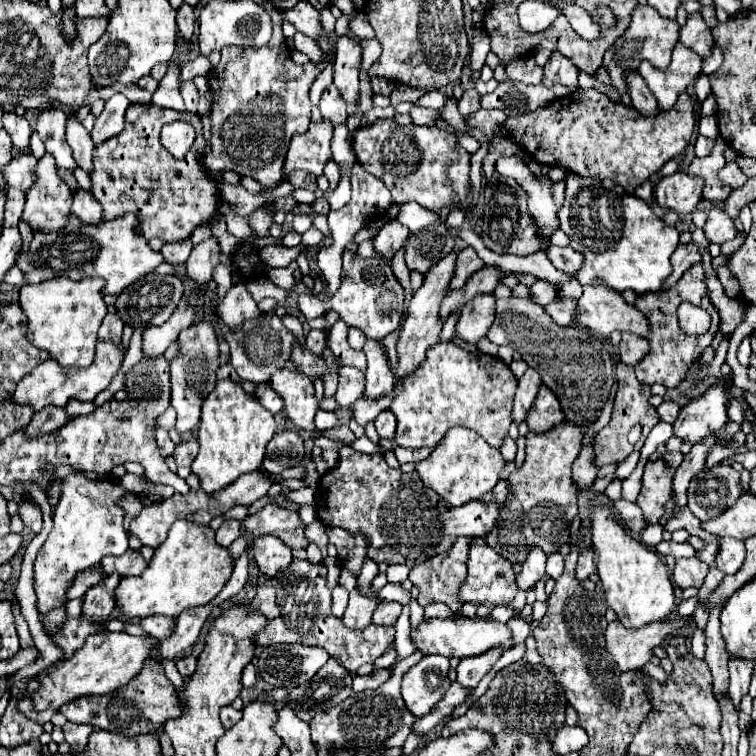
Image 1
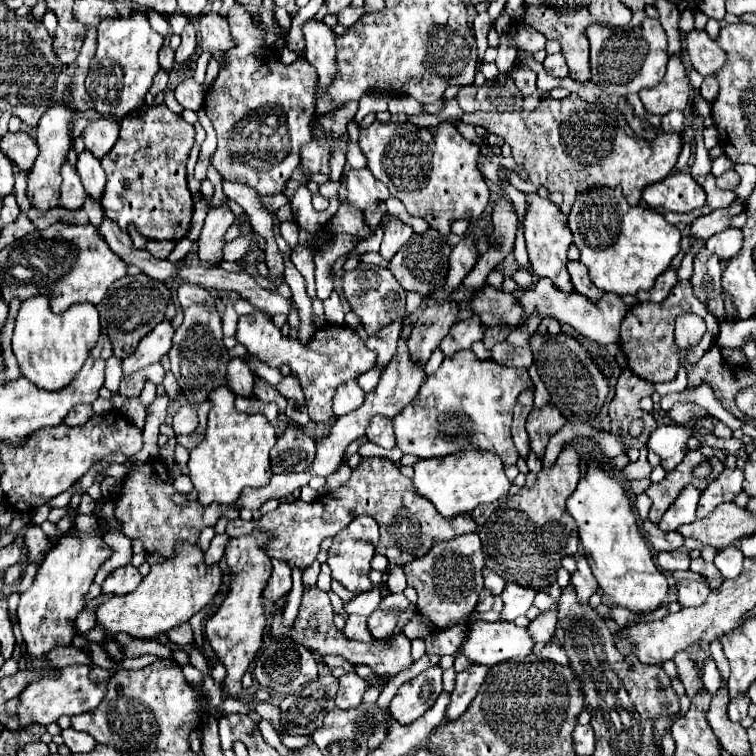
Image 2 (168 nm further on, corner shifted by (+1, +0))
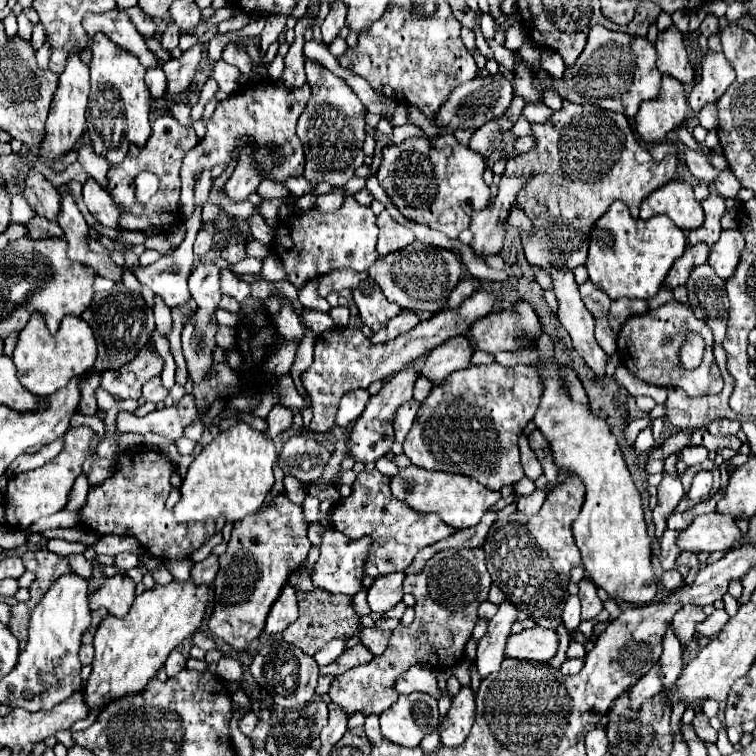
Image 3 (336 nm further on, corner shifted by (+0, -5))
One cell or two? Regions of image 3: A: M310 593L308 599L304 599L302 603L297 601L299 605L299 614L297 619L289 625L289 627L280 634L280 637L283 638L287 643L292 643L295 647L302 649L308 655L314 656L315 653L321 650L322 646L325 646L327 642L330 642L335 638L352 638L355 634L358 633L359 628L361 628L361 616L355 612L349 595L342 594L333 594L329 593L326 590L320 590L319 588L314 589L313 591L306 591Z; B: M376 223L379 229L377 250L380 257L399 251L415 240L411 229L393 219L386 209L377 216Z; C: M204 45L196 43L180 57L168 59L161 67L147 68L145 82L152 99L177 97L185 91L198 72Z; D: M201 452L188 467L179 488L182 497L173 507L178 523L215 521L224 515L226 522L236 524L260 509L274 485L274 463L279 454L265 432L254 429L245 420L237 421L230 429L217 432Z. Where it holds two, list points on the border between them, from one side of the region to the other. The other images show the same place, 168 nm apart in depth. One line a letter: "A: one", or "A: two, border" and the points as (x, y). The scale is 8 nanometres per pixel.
A: one
B: one
C: two, border (161, 66), (166, 77), (166, 93), (168, 96)
D: one

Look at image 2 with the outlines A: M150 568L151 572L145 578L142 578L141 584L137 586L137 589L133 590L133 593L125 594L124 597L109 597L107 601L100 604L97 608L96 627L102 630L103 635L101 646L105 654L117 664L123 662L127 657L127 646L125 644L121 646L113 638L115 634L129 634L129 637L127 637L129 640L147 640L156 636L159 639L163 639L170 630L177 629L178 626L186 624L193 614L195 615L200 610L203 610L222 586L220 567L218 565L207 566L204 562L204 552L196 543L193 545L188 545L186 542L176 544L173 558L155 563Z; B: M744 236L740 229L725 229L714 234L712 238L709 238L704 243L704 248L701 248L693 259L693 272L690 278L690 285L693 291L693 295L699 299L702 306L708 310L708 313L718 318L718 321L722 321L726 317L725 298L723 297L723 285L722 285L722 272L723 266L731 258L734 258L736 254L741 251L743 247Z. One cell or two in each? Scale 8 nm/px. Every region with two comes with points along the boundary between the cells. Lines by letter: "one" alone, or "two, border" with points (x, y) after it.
A: one
B: two, border (704, 247), (716, 256), (723, 265)

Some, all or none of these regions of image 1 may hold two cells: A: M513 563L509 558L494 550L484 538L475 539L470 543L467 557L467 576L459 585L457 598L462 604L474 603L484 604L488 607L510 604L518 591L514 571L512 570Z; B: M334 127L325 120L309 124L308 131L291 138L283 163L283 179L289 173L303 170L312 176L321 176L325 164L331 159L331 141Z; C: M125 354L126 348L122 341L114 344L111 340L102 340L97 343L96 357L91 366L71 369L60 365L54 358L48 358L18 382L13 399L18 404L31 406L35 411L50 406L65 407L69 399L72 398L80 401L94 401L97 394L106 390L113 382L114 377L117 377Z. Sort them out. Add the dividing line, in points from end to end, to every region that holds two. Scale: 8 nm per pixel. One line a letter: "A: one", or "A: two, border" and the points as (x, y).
A: one
B: one
C: one

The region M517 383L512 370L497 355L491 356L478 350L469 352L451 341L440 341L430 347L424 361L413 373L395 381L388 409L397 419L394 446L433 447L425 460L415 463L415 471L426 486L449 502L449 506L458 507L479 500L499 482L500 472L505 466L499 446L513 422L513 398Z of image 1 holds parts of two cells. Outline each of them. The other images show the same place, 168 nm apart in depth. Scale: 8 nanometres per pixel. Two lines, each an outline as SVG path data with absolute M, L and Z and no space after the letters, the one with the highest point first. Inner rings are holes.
M440 341L426 351L424 361L413 373L403 379L397 379L393 386L392 402L389 411L397 419L394 446L406 448L435 447L444 438L446 431L453 426L462 426L474 430L485 442L499 448L502 439L508 435L512 419L513 398L518 379L509 366L497 355L476 350L469 352L451 341Z
M453 426L425 460L415 463L415 471L426 486L449 502L449 506L458 507L491 492L499 482L504 466L505 460L499 448L485 442L474 430Z

